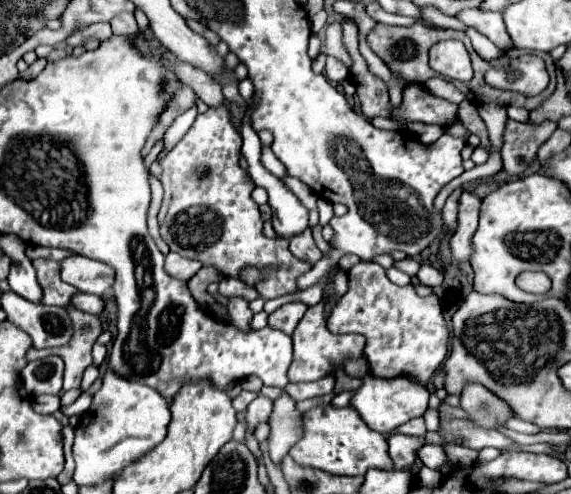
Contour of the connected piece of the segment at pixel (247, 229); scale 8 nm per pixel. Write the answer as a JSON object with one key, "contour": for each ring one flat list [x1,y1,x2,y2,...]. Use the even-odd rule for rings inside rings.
{"contour":[[226,105,208,109,196,117,182,141,178,141,160,163,162,173,158,179,164,187,158,213,160,235,170,251,210,265,224,277,240,279,246,267,258,267,262,281,254,287,262,299,298,293,296,281,310,271,312,265,294,257,288,249,288,241,264,237,260,209,252,199,256,185,240,167,240,147,242,137,234,129]]}

